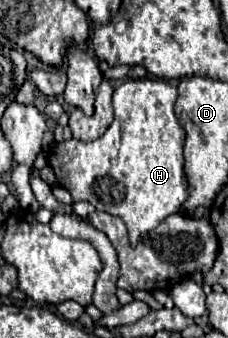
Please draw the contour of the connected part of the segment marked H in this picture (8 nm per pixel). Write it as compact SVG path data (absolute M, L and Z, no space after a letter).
M127 80L113 94L115 120L107 132L93 142L73 140L59 142L51 150L49 166L53 168L59 186L69 190L73 202L91 202L95 208L123 218L129 230L129 242L135 246L139 236L153 230L169 214L179 212L187 200L187 176L185 176L185 130L173 112L177 98L177 86L167 80Z

